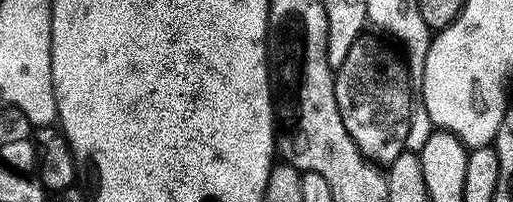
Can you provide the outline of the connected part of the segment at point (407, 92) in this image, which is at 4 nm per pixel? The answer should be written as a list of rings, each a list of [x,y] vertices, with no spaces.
[[[366,34],[355,42],[355,46],[351,46],[347,62],[343,62],[343,66],[335,72],[335,98],[339,102],[339,114],[343,114],[343,126],[347,126],[347,134],[351,134],[355,146],[359,146],[362,154],[378,166],[391,165],[395,158],[402,156],[407,150],[407,138],[411,134],[415,84],[409,81],[410,69],[406,61],[402,57],[401,60],[383,41]]]

